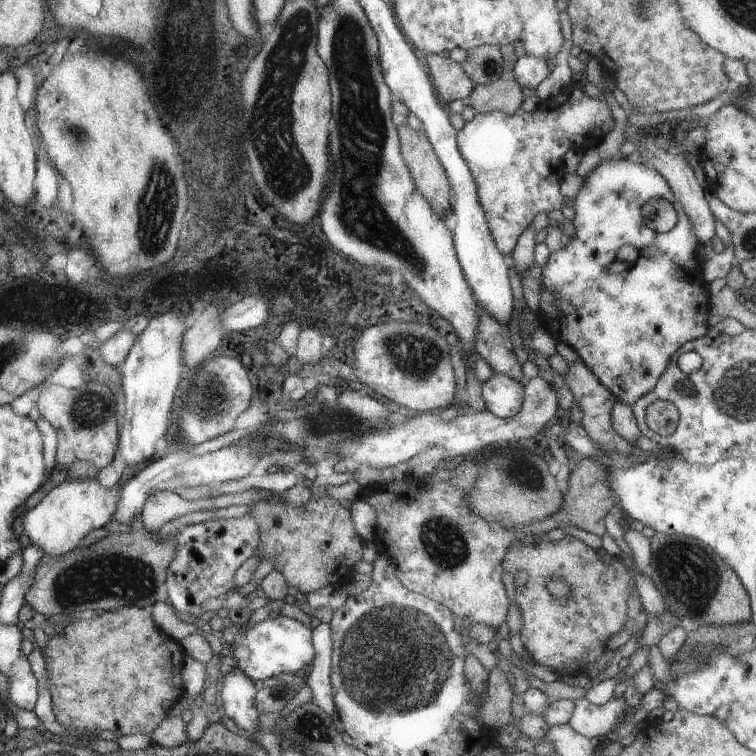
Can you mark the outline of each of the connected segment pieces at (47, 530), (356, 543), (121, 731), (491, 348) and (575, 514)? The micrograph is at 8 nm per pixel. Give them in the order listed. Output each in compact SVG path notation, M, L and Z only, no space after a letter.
M75 476L72 480L65 480L60 486L50 490L44 496L44 499L40 500L40 503L36 504L32 510L26 512L26 515L23 517L23 534L29 537L31 544L39 547L39 550L44 555L49 555L50 557L64 555L80 546L80 540L83 540L87 534L95 529L100 529L112 519L114 510L119 502L119 492L118 486L107 489L93 478L85 479Z
M267 491L266 498L262 498L260 502L254 504L250 514L260 527L259 540L261 543L256 550L255 558L260 562L274 558L274 570L284 576L290 587L296 587L304 595L308 595L326 586L346 586L349 581L352 581L353 575L356 573L355 565L363 560L364 540L356 533L351 510L344 508L340 501L322 496L322 498L313 497L304 506L290 506L283 494L271 494Z
M126 606L102 611L90 619L74 619L63 629L46 640L43 657L54 716L68 731L82 730L84 738L88 738L87 732L100 731L112 731L119 738L138 734L151 736L158 724L169 716L171 708L184 700L184 646L162 633L147 609Z
M478 304L479 326L475 341L475 352L484 358L494 374L506 374L516 382L522 381L522 365L514 353L509 328L500 325Z
M586 456L568 478L568 492L563 495L563 506L552 515L561 523L569 523L601 537L607 532L605 516L616 506L617 498L609 487L607 470L596 458Z

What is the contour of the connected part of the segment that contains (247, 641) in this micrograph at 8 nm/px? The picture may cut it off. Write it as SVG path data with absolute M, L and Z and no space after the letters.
M276 616L268 618L250 628L246 634L236 634L236 643L232 645L231 655L247 678L252 681L276 677L280 673L304 675L310 669L315 658L313 630L306 628L294 618Z

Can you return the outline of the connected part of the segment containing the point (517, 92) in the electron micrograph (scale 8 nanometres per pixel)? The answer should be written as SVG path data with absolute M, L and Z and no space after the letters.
M508 68L499 80L476 86L465 104L473 107L476 113L499 111L505 116L513 116L525 101L522 90L515 82L512 70Z

